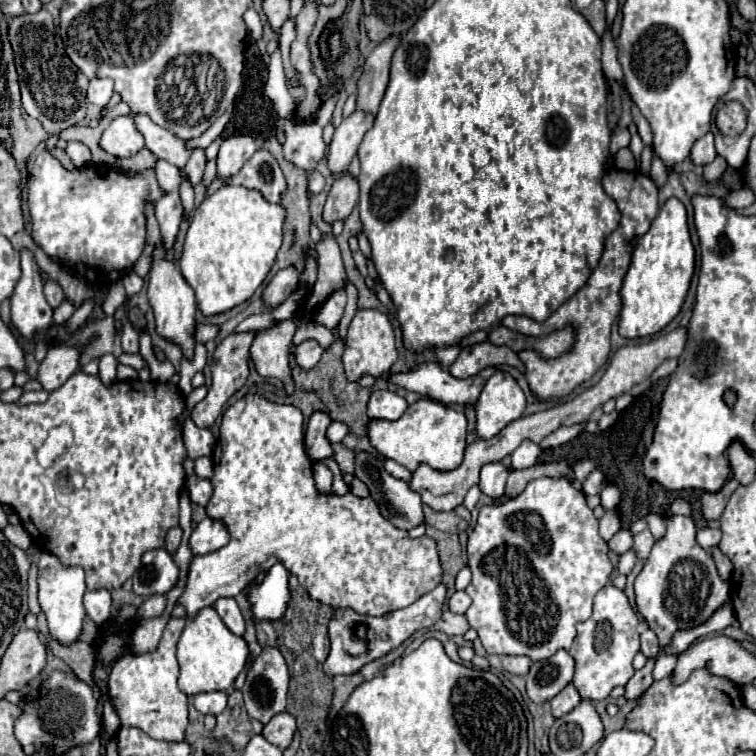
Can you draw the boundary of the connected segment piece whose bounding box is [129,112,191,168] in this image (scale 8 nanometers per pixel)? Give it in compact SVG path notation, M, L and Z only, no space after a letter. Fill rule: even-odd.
M129 114L135 122L135 128L141 132L141 136L145 138L145 148L151 150L157 158L167 160L169 164L175 164L179 168L185 166L185 162L189 160L191 152L185 148L185 140L173 136L169 130L157 126L151 122L149 116L145 114Z

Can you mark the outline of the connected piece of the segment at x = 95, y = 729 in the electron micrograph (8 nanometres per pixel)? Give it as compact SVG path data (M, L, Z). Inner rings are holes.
M53 672L49 680L39 684L35 694L27 696L23 714L15 722L15 736L27 754L39 752L43 744L53 744L55 752L63 752L77 744L87 744L101 730L95 706L97 700L93 698L93 692L85 682L79 682L73 674Z

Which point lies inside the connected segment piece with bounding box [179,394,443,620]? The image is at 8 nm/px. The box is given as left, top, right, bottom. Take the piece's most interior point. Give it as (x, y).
(345, 554)

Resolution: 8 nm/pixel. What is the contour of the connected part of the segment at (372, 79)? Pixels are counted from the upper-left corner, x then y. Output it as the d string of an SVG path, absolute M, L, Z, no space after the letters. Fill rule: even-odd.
M391 36L381 42L367 58L363 72L357 80L357 110L377 114L377 108L383 100L387 82L389 82L389 62L399 44L399 36Z

